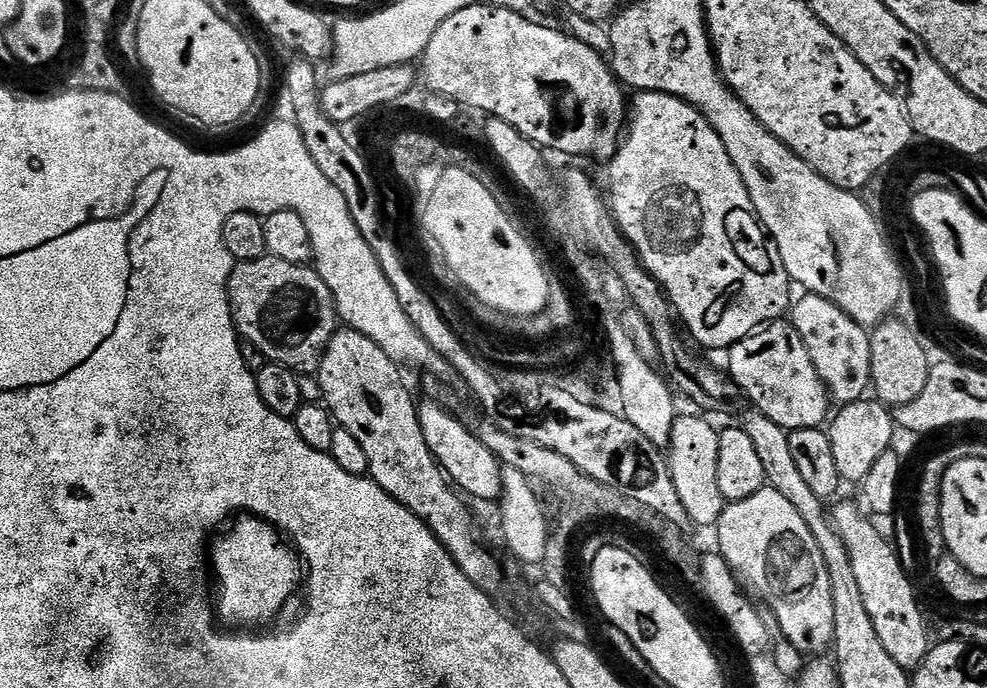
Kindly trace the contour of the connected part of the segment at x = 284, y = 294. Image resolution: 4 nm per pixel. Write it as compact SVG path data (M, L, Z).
M271 258L237 263L228 278L228 305L232 307L232 323L236 325L237 333L247 343L253 344L267 363L279 364L281 368L297 374L315 373L319 369L324 351L328 349L332 336L338 330L332 291L315 270L303 264L291 264Z

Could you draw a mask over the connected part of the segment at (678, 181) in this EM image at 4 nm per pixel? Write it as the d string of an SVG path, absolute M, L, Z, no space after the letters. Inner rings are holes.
M641 92L630 100L630 115L626 120L626 131L620 141L620 147L616 155L607 161L608 168L608 196L610 212L616 221L616 227L620 229L620 235L628 241L633 252L636 253L644 270L651 274L660 287L664 290L667 303L680 315L682 323L688 327L688 332L700 344L708 348L721 348L727 350L740 340L745 340L753 332L781 319L780 316L789 311L790 299L788 300L788 288L790 281L786 270L782 266L782 258L778 254L776 245L768 239L767 232L760 226L755 212L752 211L750 194L742 182L742 174L730 162L730 154L726 154L726 146L722 146L722 138L710 126L710 122L692 104L680 100L677 96L671 96L665 92Z

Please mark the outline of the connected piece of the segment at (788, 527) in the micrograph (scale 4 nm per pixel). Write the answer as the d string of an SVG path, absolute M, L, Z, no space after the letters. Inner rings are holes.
M770 486L758 490L758 494L750 494L750 498L733 500L720 516L720 523L715 525L716 540L720 543L719 555L727 560L728 565L737 572L739 579L747 583L763 600L770 598L769 604L776 604L776 598L794 598L802 596L804 586L812 586L806 598L824 598L822 602L800 602L790 606L776 606L774 614L778 614L778 623L783 634L803 654L824 654L829 651L834 634L834 594L830 590L830 570L826 570L826 562L822 550L818 550L818 542L814 542L814 534L810 534L810 526ZM778 574L778 578L776 578ZM776 594L776 596L772 596Z

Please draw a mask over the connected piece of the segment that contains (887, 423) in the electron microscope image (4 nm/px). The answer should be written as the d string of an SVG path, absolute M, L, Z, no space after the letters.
M876 398L856 400L853 404L843 405L837 412L840 413L831 417L826 428L830 450L834 452L834 466L838 468L841 481L848 483L849 480L856 486L870 474L874 462L893 447L892 435L897 435L898 429L893 413Z

